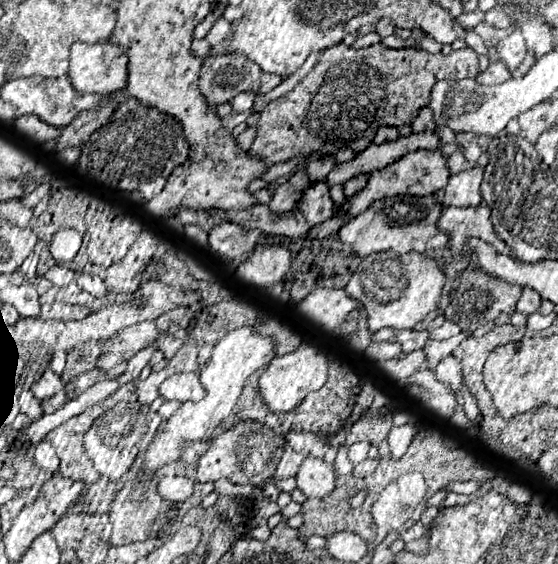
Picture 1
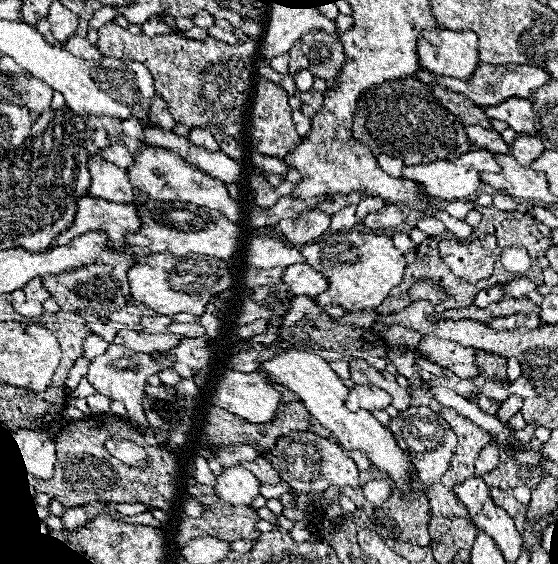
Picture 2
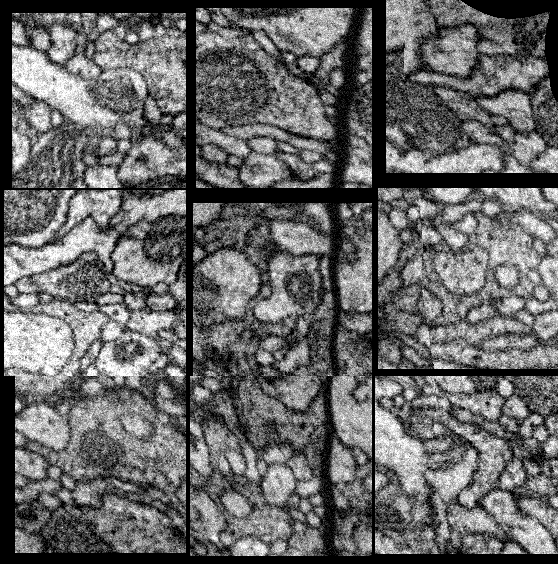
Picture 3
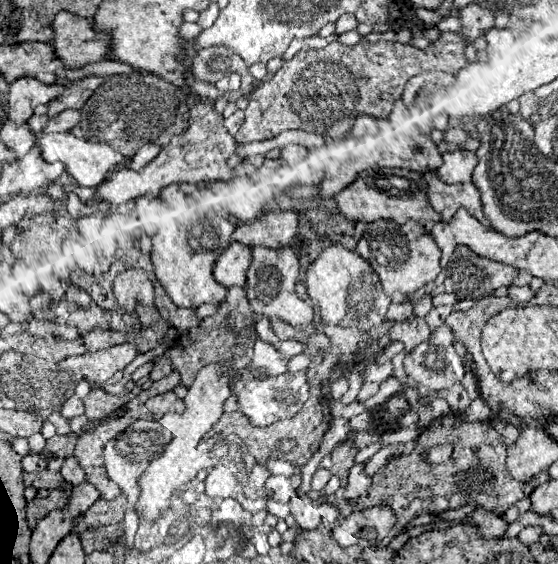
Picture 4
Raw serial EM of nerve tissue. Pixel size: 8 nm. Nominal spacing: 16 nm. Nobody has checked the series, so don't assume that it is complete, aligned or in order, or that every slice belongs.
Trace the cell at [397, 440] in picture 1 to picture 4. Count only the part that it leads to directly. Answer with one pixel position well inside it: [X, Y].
[358, 484]

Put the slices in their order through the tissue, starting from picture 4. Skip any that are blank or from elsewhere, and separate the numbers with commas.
4, 3, 2, 1

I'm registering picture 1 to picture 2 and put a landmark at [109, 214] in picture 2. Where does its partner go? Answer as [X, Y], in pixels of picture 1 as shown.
[462, 218]

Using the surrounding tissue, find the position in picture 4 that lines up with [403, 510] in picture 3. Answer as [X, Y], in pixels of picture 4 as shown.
[164, 524]

